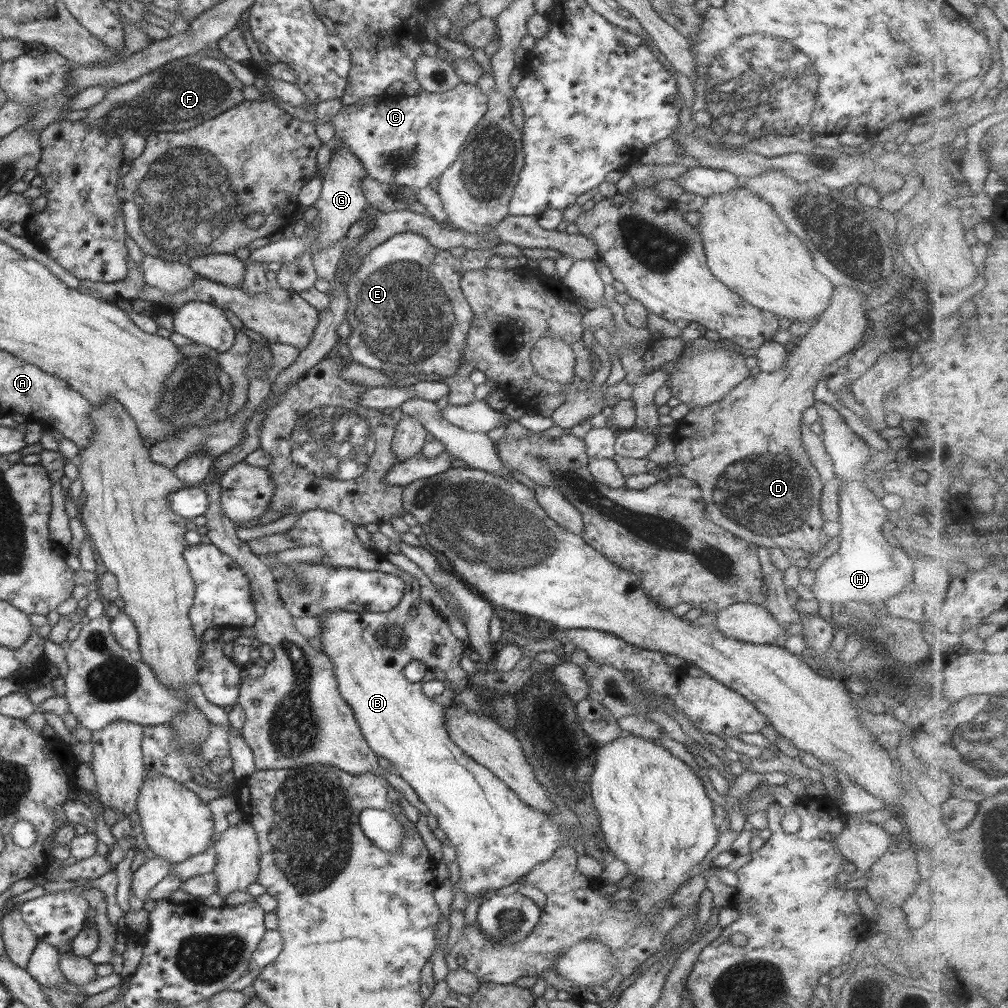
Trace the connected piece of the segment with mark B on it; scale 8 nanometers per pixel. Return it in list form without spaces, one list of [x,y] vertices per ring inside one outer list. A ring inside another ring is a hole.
[[[316,509],[300,516],[294,527],[284,532],[296,541],[294,548],[314,545],[323,549],[325,556],[321,563],[329,567],[380,571],[399,576],[405,582],[405,593],[399,605],[387,613],[358,614],[345,610],[321,612],[318,618],[323,620],[323,631],[319,634],[324,646],[322,652],[333,662],[339,693],[354,711],[367,744],[378,757],[388,760],[396,774],[414,789],[418,798],[430,810],[429,813],[436,817],[438,828],[447,834],[451,845],[456,847],[457,863],[461,872],[458,887],[461,892],[470,901],[484,894],[489,896],[489,892],[494,894],[496,890],[520,883],[531,868],[545,863],[555,853],[556,848],[569,845],[566,834],[570,831],[575,833],[575,830],[571,826],[565,826],[562,818],[551,820],[548,814],[528,807],[488,768],[472,761],[472,758],[450,740],[444,726],[444,713],[452,706],[457,693],[470,685],[469,674],[460,667],[460,659],[467,643],[454,637],[446,619],[438,615],[430,604],[420,600],[418,580],[390,563],[381,552],[366,549],[354,533],[355,527],[355,524],[341,514]],[[412,608],[416,608],[417,612],[414,618],[408,615]],[[412,660],[420,660],[429,669],[438,668],[446,681],[446,689],[441,695],[427,697],[422,691],[422,681],[412,683],[404,677],[402,671]]]

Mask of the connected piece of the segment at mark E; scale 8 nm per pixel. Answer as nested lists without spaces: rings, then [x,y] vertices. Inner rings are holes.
[[[413,232],[398,233],[383,241],[378,246],[375,246],[366,256],[360,269],[356,271],[354,276],[348,278],[347,292],[348,298],[350,298],[350,304],[348,306],[349,312],[346,314],[352,333],[346,340],[348,348],[350,349],[351,358],[358,363],[367,366],[368,368],[374,368],[378,371],[385,370],[390,376],[395,378],[401,376],[414,375],[415,373],[424,374],[440,374],[441,376],[448,377],[454,375],[458,370],[459,360],[462,356],[462,350],[466,346],[466,336],[468,336],[468,330],[472,328],[472,320],[474,320],[474,313],[468,305],[468,301],[464,297],[460,287],[460,280],[464,274],[463,267],[461,266],[460,258],[454,257],[447,249],[432,246],[427,238],[420,236]]]

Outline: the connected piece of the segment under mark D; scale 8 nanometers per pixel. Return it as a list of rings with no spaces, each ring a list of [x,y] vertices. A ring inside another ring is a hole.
[[[834,287],[830,306],[819,316],[798,346],[787,354],[783,368],[745,378],[720,403],[692,409],[677,422],[674,441],[682,475],[700,487],[712,522],[746,542],[767,549],[792,548],[803,550],[811,557],[828,544],[831,537],[823,531],[826,520],[821,511],[824,481],[803,447],[802,413],[816,402],[814,388],[823,377],[823,370],[844,355],[854,352],[867,339],[870,331],[867,302],[871,298],[854,291],[854,288]]]

